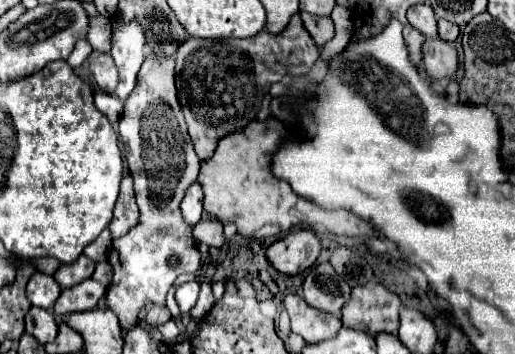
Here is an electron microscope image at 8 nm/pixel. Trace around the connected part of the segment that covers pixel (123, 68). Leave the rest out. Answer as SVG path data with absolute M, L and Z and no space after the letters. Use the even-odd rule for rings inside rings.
M121 17L111 21L111 31L111 57L119 69L119 85L115 95L125 101L133 91L141 63L147 57L145 33L143 27L139 27L139 21L125 23Z

